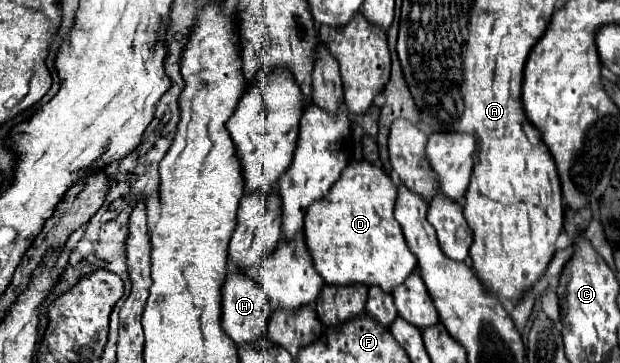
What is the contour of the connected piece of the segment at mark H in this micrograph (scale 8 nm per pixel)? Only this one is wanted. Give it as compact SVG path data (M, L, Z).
M238 270L226 276L226 282L222 284L222 328L238 346L258 342L266 332L270 314L270 302L266 298L266 292L258 286L258 282L254 282L246 274L238 274Z

